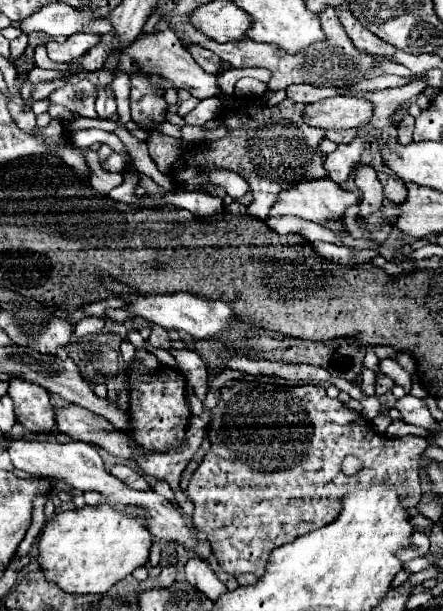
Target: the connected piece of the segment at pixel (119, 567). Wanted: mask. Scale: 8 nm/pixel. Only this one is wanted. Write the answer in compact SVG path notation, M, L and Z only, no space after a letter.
M108 501L84 509L74 511L58 511L52 519L48 519L42 529L42 537L38 543L38 561L44 569L46 577L68 593L106 593L116 581L130 575L136 567L144 567L148 563L148 553L152 547L152 533L146 527L146 509L144 507L126 507L124 511L114 509Z

